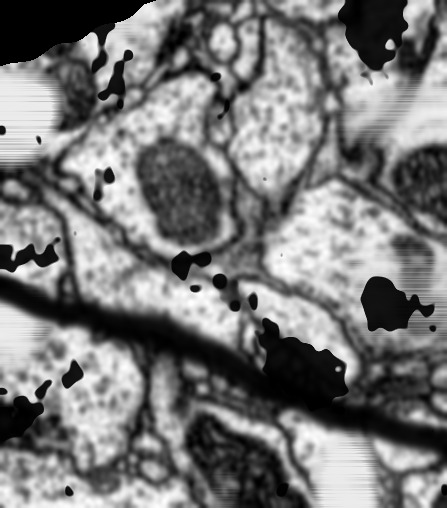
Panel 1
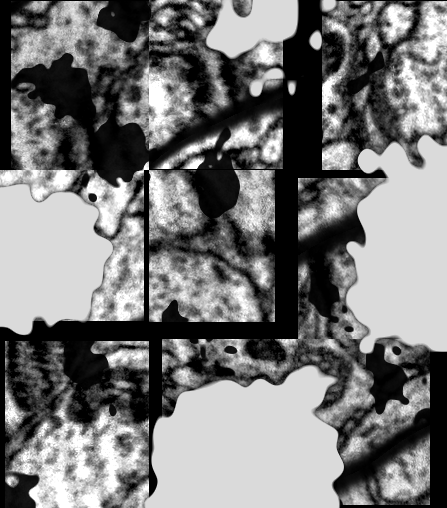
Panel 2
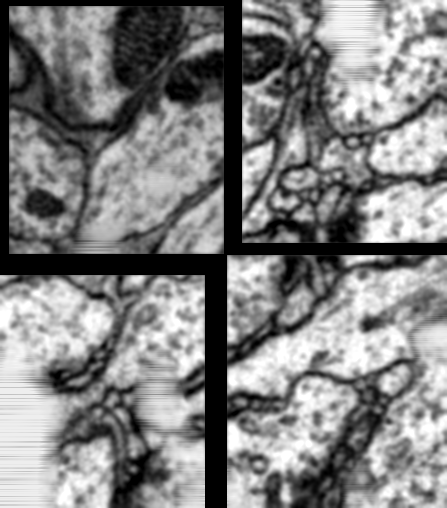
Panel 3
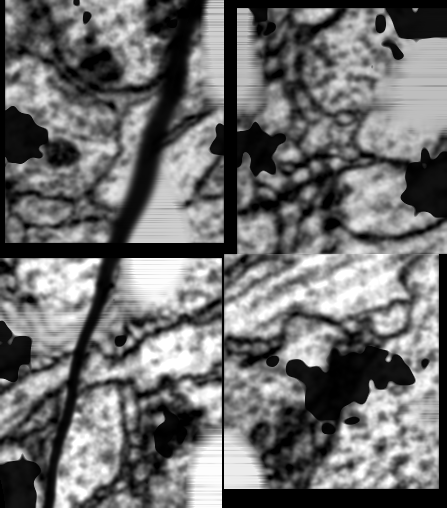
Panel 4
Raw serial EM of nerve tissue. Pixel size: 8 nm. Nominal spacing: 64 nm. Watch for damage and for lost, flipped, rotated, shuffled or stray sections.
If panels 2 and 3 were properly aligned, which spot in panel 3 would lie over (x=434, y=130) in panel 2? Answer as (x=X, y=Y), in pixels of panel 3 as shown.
(x=369, y=124)

